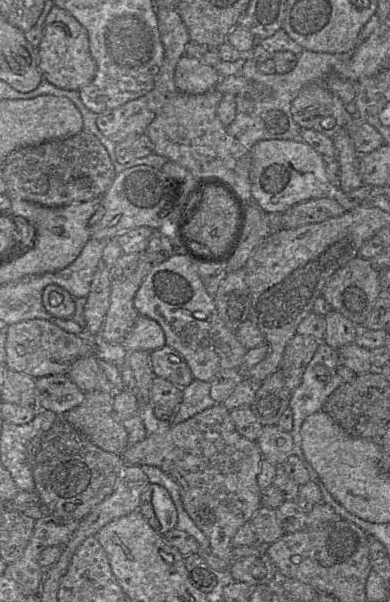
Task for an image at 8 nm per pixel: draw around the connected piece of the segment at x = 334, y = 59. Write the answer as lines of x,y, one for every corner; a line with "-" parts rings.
303,50
297,58
295,67
286,73
264,74
258,69
258,63
249,54
246,56
245,63
239,73
244,78
263,84
267,88
267,97
264,99
251,99
242,96
236,96
236,115
232,123
226,127
229,135
236,138
244,147
251,147
261,140
271,139
299,139
301,127
294,121
291,115
291,105
303,87
310,83
322,82
332,93
337,95
343,102
349,115
355,115
355,100
357,83
342,77
343,65
348,63
351,58
351,52
327,53

